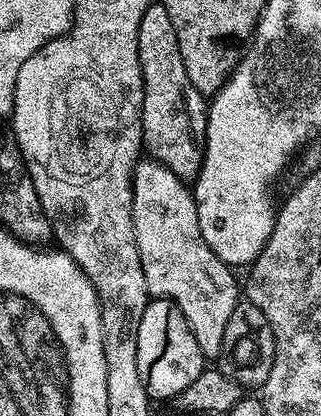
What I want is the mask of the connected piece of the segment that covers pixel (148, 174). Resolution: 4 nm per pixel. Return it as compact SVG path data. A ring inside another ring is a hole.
M144 158L135 166L135 182L133 183L133 229L135 244L141 257L141 269L145 273L147 294L160 299L172 299L185 313L185 321L189 321L189 329L193 329L193 337L197 337L197 345L204 357L218 356L221 341L225 337L225 325L229 325L229 316L241 302L241 287L235 284L236 272L209 249L199 224L199 204L195 201L192 188L184 180L177 177L165 165L156 159Z

